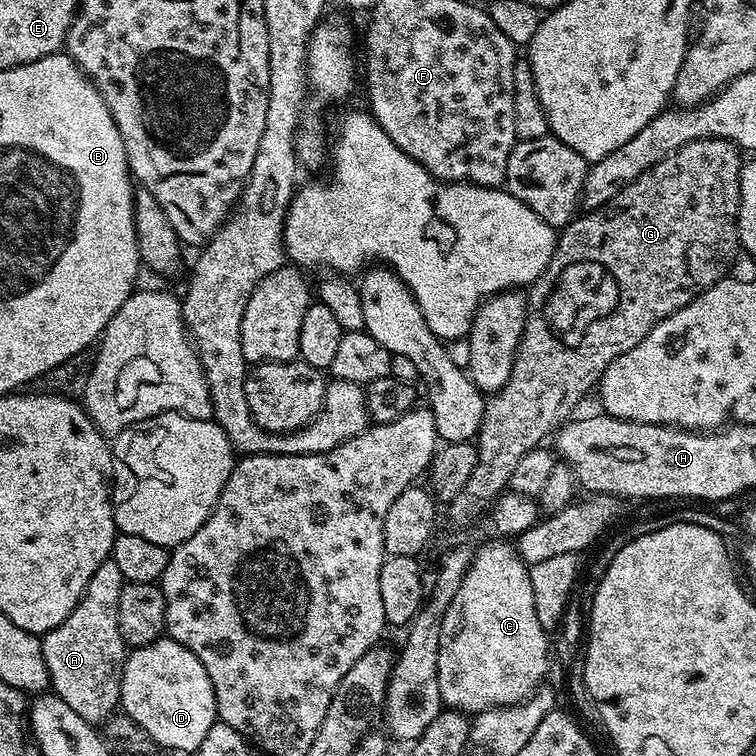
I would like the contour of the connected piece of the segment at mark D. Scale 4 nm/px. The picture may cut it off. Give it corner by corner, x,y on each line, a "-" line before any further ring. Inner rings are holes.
161,638
152,644
132,648
124,661
124,673
120,683
120,708
123,715
134,718
152,741
161,749
173,748
176,752
199,753
202,738
210,734
210,726
217,723
216,691
206,674
206,666
186,646
171,638

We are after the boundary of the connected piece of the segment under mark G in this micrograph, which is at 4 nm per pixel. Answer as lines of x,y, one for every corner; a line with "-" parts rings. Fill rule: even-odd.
706,137
705,140
690,141
678,149
677,152
669,154
664,160
658,162
653,168
646,170
636,181
630,182
612,201
606,202
605,205
598,209
585,211
583,214
577,215
572,223
564,225
559,233
554,254
550,258
550,266
546,266
546,270
527,289
528,317
526,318
526,326
520,339
520,345
516,351
514,370
510,370
510,378
506,382
506,386
502,386
500,392
491,393
484,405
484,417
480,423
480,431
474,437
476,453
478,454
478,462
474,466
474,474
470,474
470,479
467,480
466,486
462,486
462,490
458,493
458,498
454,498
446,506
446,512
448,512
449,518
452,519
454,527
464,528
467,524
474,523
479,518
480,511
484,507
485,511
508,488
510,474
514,474
514,466
518,466
519,460
522,459
522,454
526,454
531,448
541,447
547,441
544,439
548,435
549,439
575,413
572,411
579,406
580,399
591,388
593,391
599,385
600,377
603,376
605,370
618,357
626,354
626,350
638,348
646,338
646,334
650,334
650,330
655,324
662,323
670,314
674,314
679,308
689,304
695,296
701,296
707,288
714,286
719,280
723,280
729,275
728,267
731,266
736,252
739,253
741,251
740,235
736,225
736,215
740,205
740,166
742,163
740,155
742,155
741,149
729,140
-
616,287
618,287
618,292
632,292
632,296
636,296
636,300
640,300
640,324
623,324
619,318
592,320
596,316
594,309
579,308
576,305
579,300
584,300
587,296
600,296
607,288
615,289

